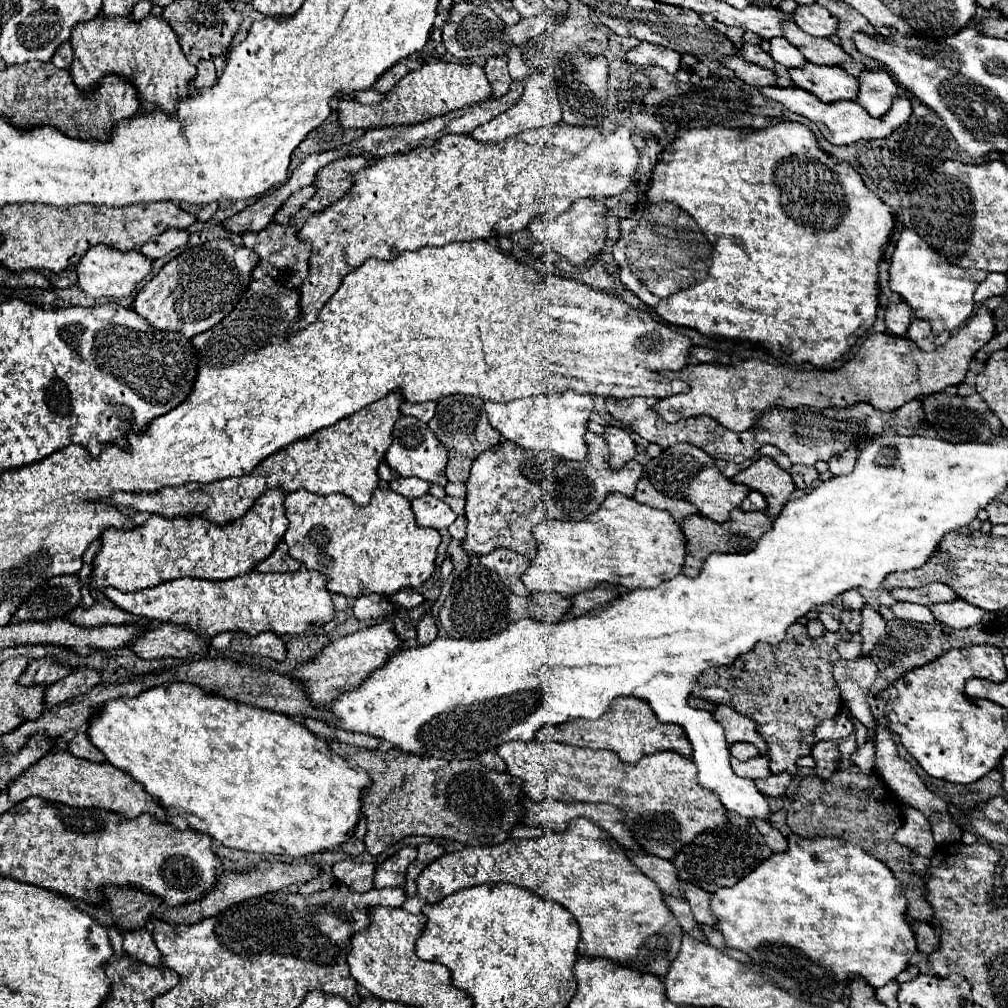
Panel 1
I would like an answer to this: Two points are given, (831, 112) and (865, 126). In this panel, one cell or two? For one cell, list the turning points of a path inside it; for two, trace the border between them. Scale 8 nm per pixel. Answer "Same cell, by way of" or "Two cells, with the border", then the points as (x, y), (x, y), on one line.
Same cell, by way of (848, 118)

